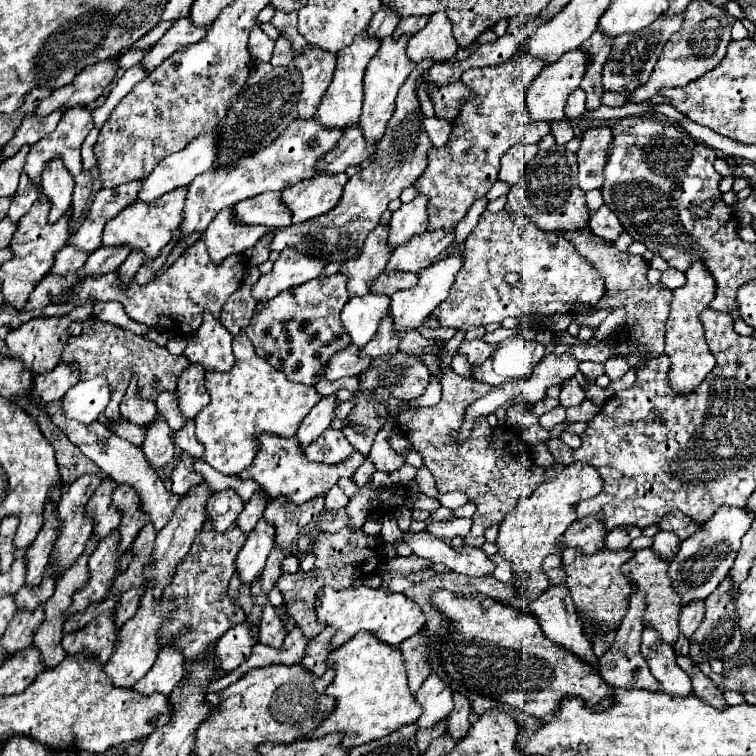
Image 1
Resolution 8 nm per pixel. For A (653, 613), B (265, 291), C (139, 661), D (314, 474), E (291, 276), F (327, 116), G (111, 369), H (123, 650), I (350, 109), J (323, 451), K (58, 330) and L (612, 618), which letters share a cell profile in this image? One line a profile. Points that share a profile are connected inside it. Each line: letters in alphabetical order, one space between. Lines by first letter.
A
B E
C H
D
F I
G
J
K
L

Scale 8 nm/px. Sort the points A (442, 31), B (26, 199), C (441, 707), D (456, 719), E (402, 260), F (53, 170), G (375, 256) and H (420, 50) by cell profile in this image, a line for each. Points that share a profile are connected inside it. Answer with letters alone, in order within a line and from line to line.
A H
B
C
D
E
F
G

